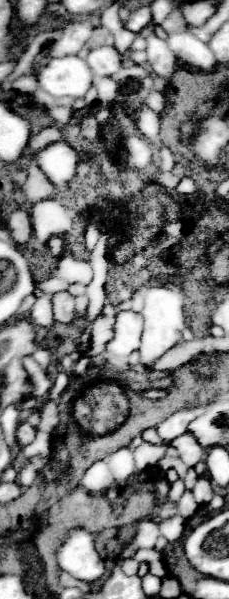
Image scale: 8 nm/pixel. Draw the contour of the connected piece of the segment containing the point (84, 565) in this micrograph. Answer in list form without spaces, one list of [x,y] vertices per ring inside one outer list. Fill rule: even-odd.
[[[73,527],[65,533],[61,547],[57,549],[59,569],[71,573],[73,577],[89,583],[101,579],[105,573],[105,563],[95,551],[93,535],[83,527]]]

